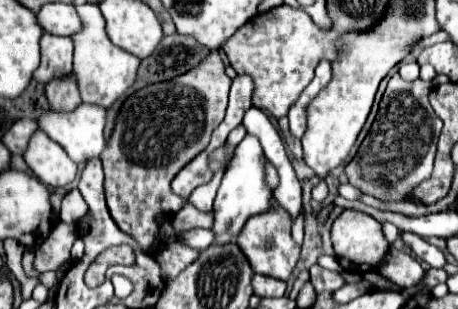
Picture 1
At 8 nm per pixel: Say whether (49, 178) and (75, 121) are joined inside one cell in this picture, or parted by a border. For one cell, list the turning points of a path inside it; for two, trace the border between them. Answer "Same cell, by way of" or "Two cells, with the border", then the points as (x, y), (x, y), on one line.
Two cells, with the border (39, 129), (46, 132), (54, 142), (62, 146), (68, 153), (68, 156), (81, 167)

